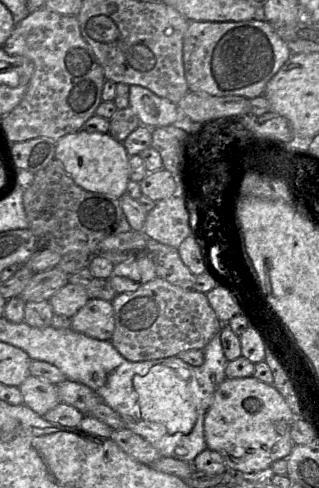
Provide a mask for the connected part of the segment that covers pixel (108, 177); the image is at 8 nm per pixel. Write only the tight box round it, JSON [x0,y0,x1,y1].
[55,130,129,197]

